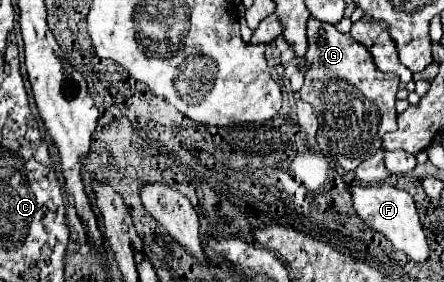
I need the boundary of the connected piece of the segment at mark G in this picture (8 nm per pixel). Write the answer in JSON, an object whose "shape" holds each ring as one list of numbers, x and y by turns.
{"shape":[[311,17,309,27,307,27,307,41,309,41,309,47,307,47,305,57,307,57,307,63,311,63,311,67,305,71,301,99,311,103,319,113,319,131,317,131,319,151,323,155,337,159,345,171,355,171,363,159,375,155,375,151,381,147,381,135,385,131,391,131,397,127,395,103,399,79,393,73,381,73,377,69,371,53,361,43,357,43,351,37,351,33,339,33,331,23,323,23,323,21]]}

